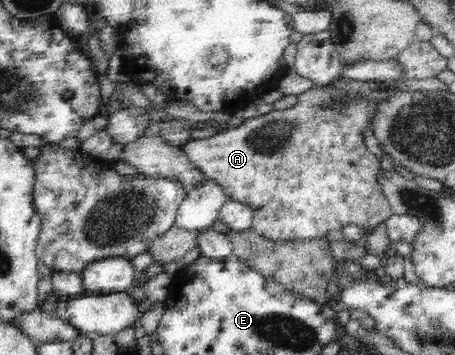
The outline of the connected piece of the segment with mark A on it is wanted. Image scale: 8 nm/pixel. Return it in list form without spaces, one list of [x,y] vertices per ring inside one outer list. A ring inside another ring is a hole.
[[[338,77],[329,85],[325,87],[318,87],[314,84],[308,91],[297,95],[296,103],[288,109],[272,110],[266,114],[260,114],[258,117],[248,118],[241,125],[232,128],[223,128],[223,130],[217,130],[216,134],[211,137],[201,140],[188,141],[182,145],[188,161],[192,164],[192,167],[200,169],[204,175],[216,182],[227,195],[229,199],[238,201],[249,205],[253,212],[253,225],[251,230],[258,233],[261,237],[271,241],[303,241],[312,240],[317,238],[326,238],[329,233],[335,230],[342,230],[346,225],[358,225],[364,227],[368,233],[374,231],[378,225],[388,221],[388,217],[392,217],[392,207],[388,203],[384,192],[380,191],[380,184],[378,184],[378,171],[380,171],[380,160],[372,154],[366,143],[364,142],[364,135],[362,131],[372,126],[374,115],[376,115],[376,103],[378,101],[384,101],[385,98],[390,97],[392,93],[396,93],[396,87],[392,87],[392,82],[389,83],[390,88],[384,89],[381,81],[356,81],[348,78]]]

